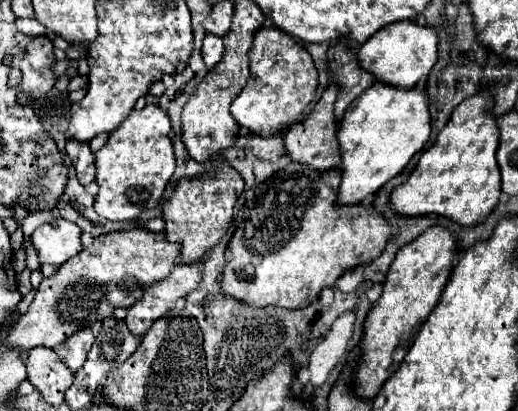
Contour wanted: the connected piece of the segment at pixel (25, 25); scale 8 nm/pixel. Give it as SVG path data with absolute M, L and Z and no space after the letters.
M16 19L16 27L18 27L20 33L24 33L28 37L38 37L38 35L44 35L46 33L44 25L40 25L34 19Z

